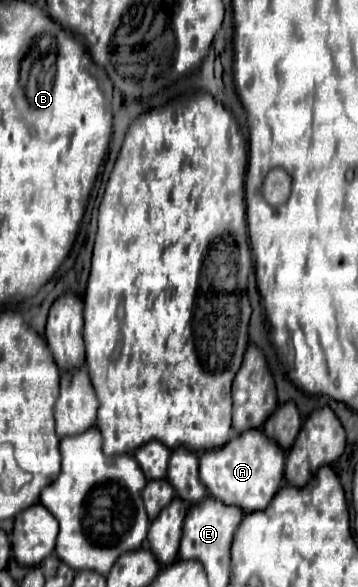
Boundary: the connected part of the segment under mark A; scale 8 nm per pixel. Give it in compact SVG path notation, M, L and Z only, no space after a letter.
M256 428L256 432L244 432L224 444L224 448L216 448L216 452L200 452L200 480L206 484L208 494L224 504L236 504L244 512L264 510L284 482L284 450L276 444L276 440L268 440L260 428Z

